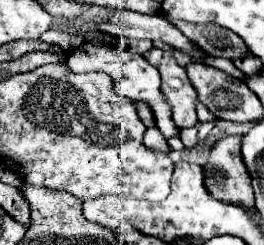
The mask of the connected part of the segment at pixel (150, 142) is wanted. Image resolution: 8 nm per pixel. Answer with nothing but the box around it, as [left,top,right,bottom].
[143,128,171,152]

